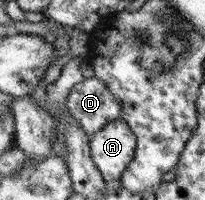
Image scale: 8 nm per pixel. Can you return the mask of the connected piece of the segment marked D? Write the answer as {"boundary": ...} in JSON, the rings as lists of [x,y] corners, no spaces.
{"boundary":[[[94,76],[76,83],[65,97],[65,103],[70,116],[80,124],[86,137],[120,116],[118,98],[106,89],[101,78]]]}

